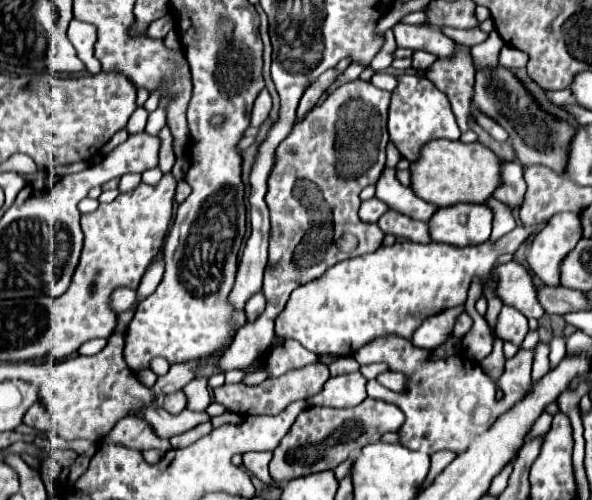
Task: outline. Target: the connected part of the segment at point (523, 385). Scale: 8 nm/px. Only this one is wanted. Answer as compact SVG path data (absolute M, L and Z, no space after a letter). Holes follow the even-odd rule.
M382 335L372 339L368 345L362 345L354 353L354 358L360 365L388 363L388 359L396 359L396 363L392 363L392 369L402 371L408 377L404 393L394 393L386 387L380 387L378 383L368 383L368 397L388 399L404 411L406 423L398 431L400 443L404 447L424 453L434 453L440 449L452 449L460 453L468 449L470 441L480 431L488 429L500 413L508 411L528 391L528 385L532 383L532 355L532 351L522 351L512 359L506 359L506 369L498 379L488 377L478 363L462 359L458 355L448 359L432 359L428 349L416 349L408 339L398 335ZM372 351L374 357L368 355ZM498 391L504 393L502 399L496 397Z

